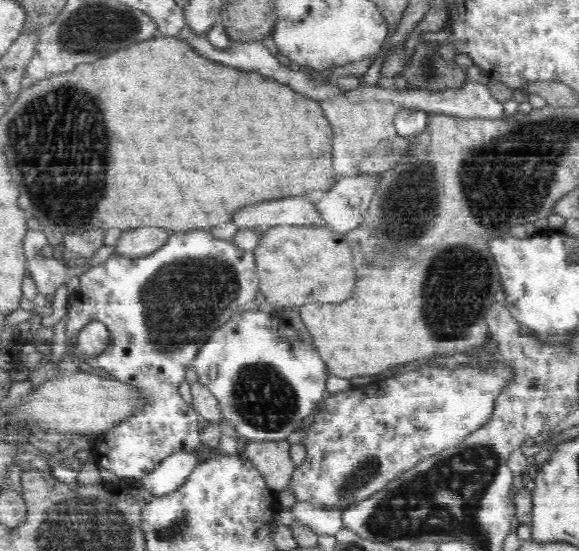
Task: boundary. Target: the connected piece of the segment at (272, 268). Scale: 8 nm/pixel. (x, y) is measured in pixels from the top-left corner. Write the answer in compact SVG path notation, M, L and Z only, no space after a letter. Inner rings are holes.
M279 225L269 228L260 238L253 250L256 273L259 277L259 290L267 296L269 303L275 307L300 307L307 302L343 302L353 294L355 288L355 270L353 268L353 254L345 240L345 234L333 232L327 226L289 226Z

